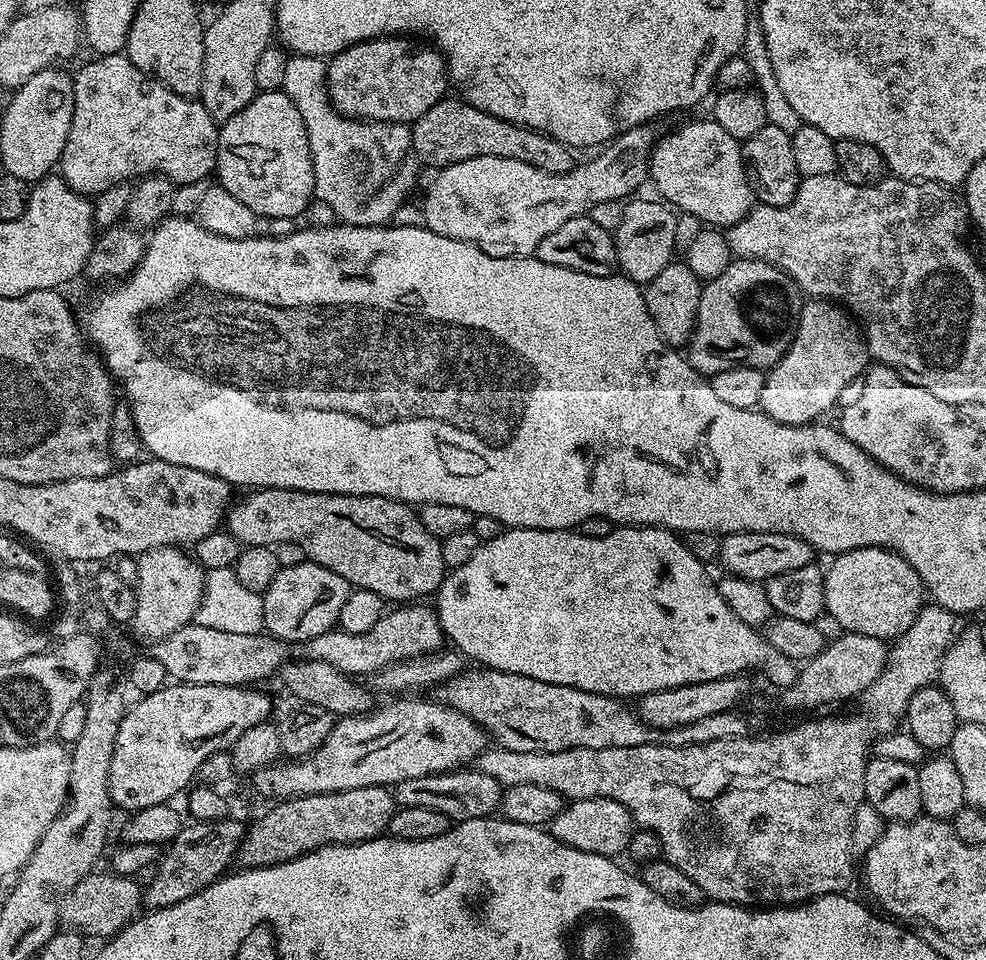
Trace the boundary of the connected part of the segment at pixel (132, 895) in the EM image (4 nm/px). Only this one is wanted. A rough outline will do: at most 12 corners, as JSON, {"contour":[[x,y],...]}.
{"contour":[[93,870],[66,894],[60,919],[115,936],[142,908],[133,877]]}

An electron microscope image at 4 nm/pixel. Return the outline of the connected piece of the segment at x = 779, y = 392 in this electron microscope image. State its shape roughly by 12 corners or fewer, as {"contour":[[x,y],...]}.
{"contour":[[805,299],[759,407],[811,424],[861,379],[868,345],[839,303]]}

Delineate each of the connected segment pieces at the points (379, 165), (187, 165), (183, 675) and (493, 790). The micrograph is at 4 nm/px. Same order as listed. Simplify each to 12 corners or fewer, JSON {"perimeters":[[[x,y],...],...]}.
{"perimeters":[[[289,55],[315,199],[387,225],[416,184],[412,129],[332,107],[328,66]],[[127,55],[75,73],[78,194],[215,173],[220,129]],[[195,622],[150,654],[186,684],[250,686],[293,659],[267,634]],[[453,770],[395,785],[401,808],[459,822],[491,817],[504,788],[490,774]]]}

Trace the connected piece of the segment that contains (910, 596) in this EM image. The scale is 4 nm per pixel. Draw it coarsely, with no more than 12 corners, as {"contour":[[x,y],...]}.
{"contour":[[889,548],[833,555],[824,610],[892,642],[926,589]]}

